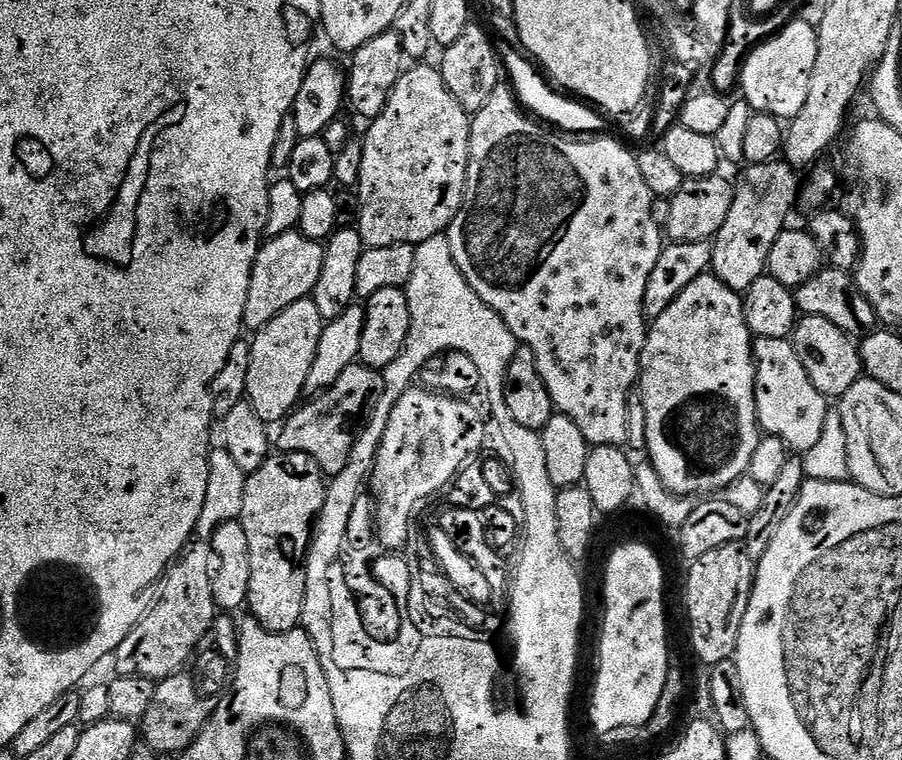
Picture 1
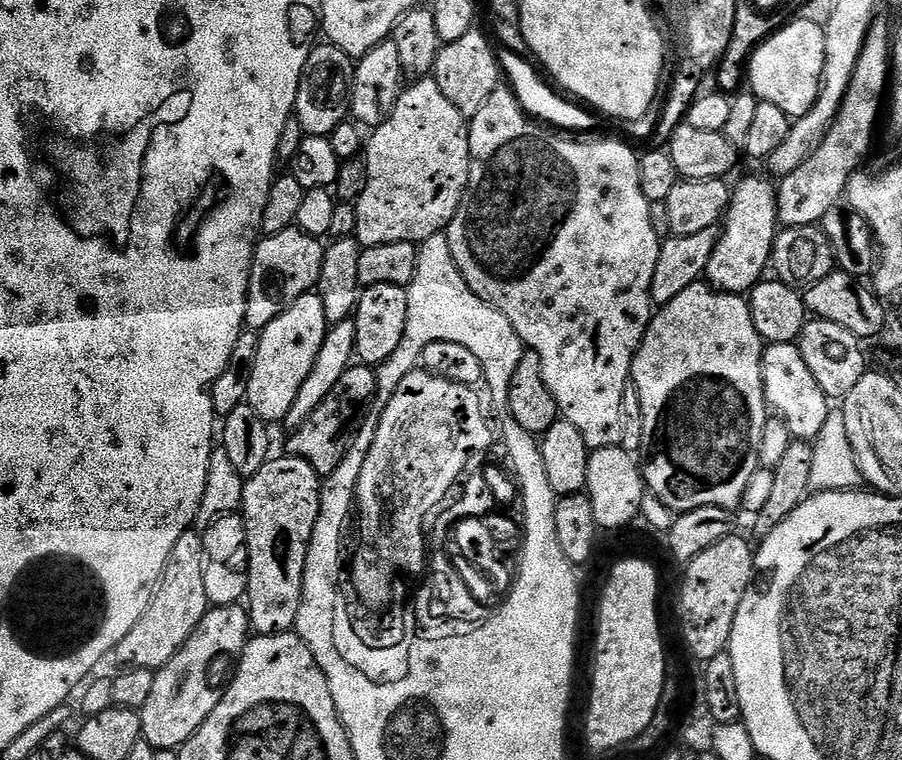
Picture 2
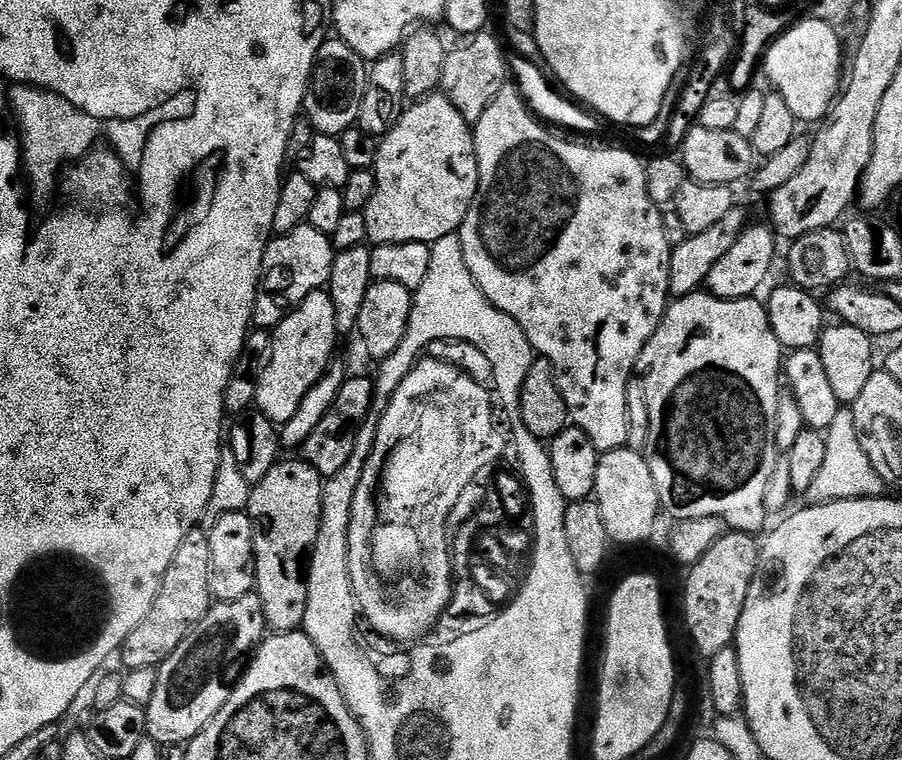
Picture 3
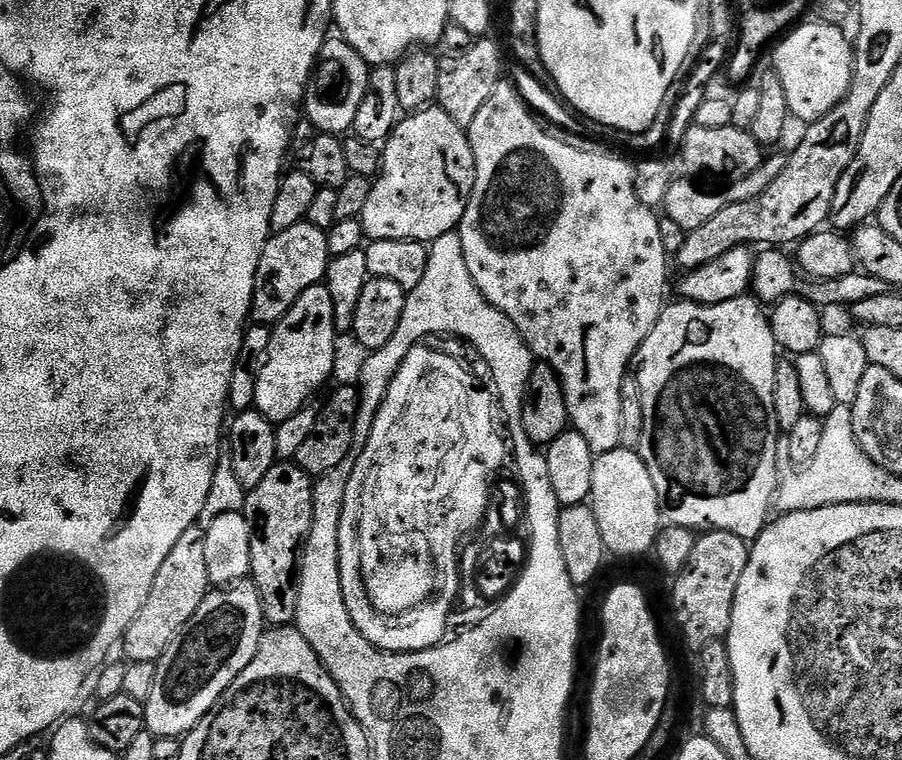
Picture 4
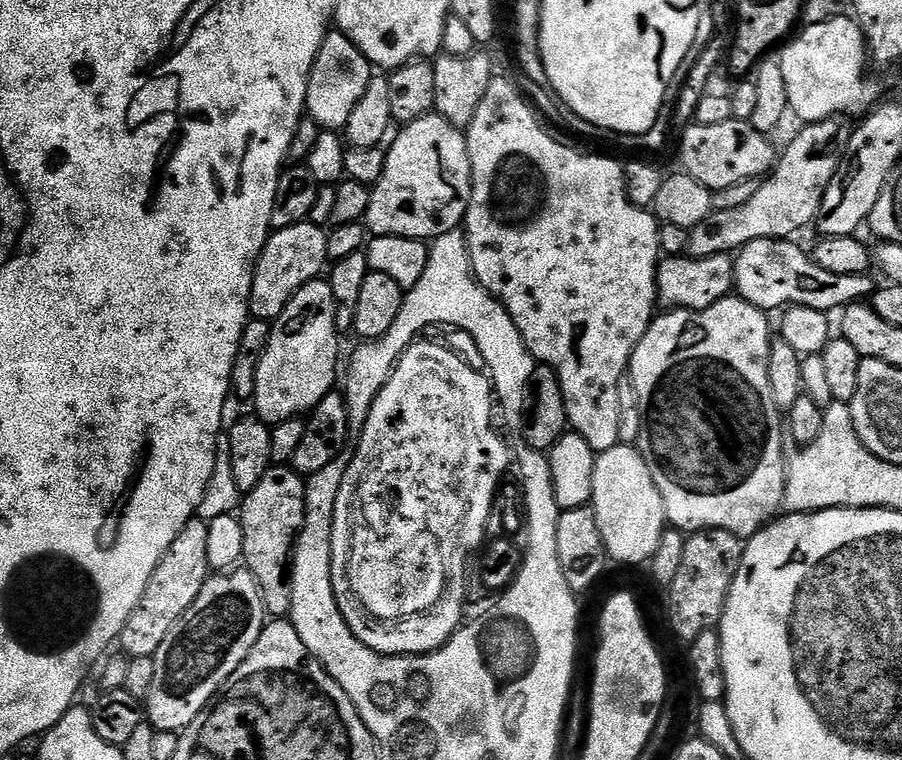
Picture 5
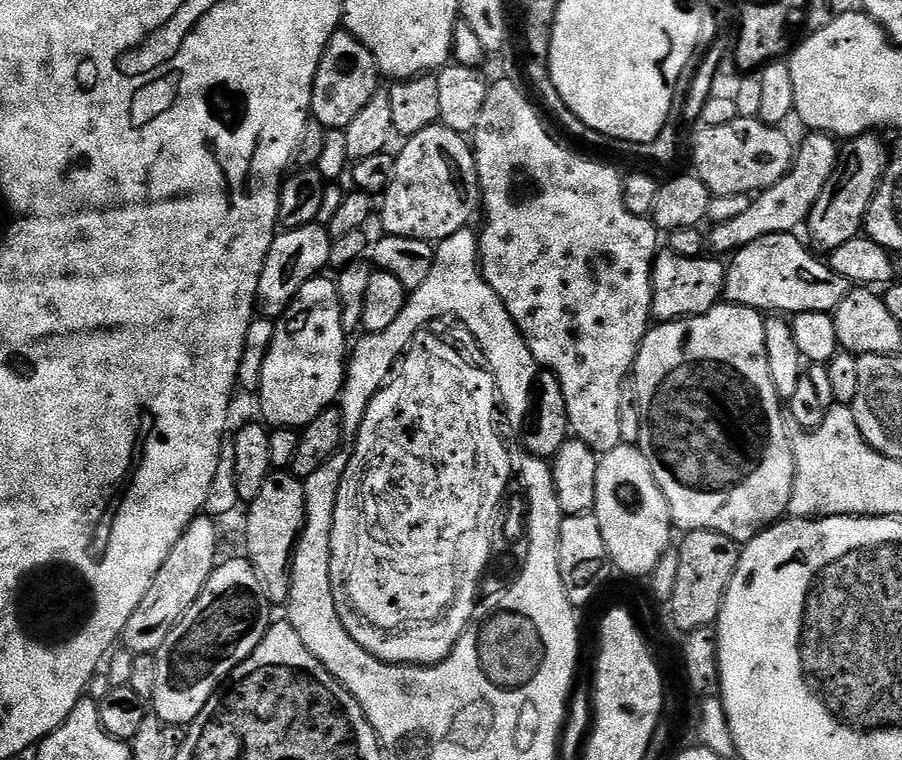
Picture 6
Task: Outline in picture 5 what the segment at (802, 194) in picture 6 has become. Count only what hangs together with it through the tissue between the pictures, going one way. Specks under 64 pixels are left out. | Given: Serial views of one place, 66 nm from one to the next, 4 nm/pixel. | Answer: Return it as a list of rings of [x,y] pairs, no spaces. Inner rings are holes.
[[[833,118],[820,124],[804,124],[788,149],[779,153],[775,168],[759,185],[761,188],[753,191],[750,202],[741,208],[713,211],[697,228],[691,229],[688,252],[696,258],[732,254],[758,238],[792,238],[795,232],[811,225],[820,214],[826,190],[851,141],[854,128],[847,123],[851,124],[847,119]]]

